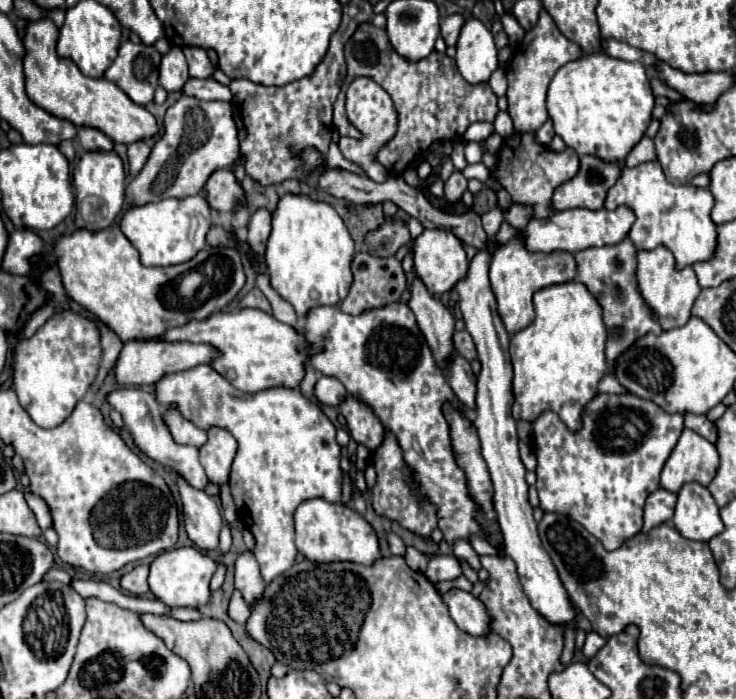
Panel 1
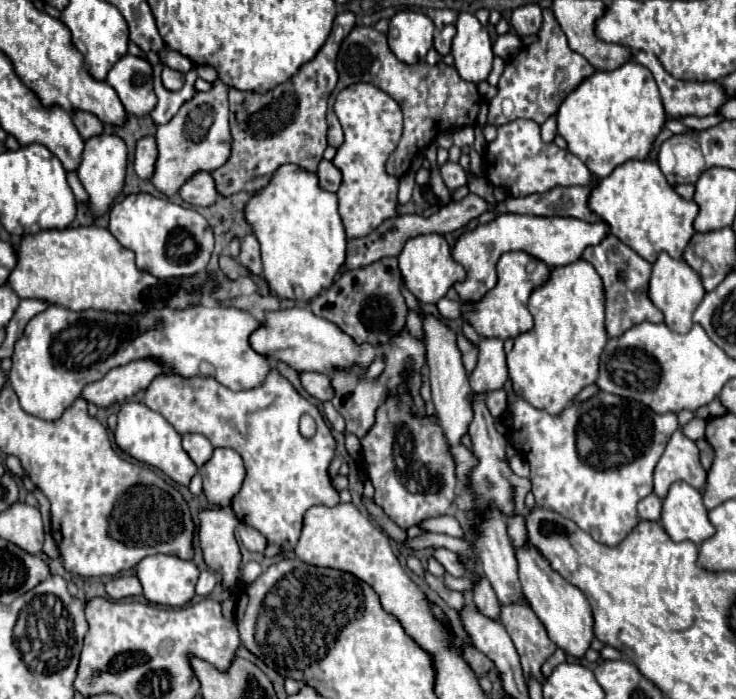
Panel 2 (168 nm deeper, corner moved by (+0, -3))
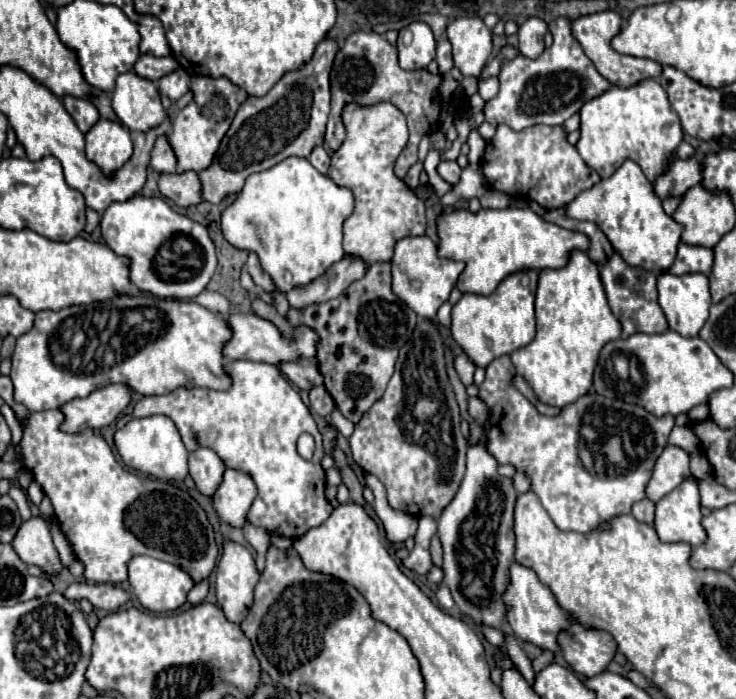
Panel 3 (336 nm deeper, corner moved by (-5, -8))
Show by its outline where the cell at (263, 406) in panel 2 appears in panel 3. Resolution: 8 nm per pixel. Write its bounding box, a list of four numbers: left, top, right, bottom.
[134,360,334,540]

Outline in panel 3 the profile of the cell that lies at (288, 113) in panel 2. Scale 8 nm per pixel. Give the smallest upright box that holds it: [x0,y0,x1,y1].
[200,38,338,204]

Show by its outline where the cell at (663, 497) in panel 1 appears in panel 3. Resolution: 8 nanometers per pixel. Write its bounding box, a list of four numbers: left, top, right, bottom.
[632,498,656,524]

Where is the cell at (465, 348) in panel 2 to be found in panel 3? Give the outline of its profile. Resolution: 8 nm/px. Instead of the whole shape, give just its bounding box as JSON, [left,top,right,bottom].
[454,352,476,386]

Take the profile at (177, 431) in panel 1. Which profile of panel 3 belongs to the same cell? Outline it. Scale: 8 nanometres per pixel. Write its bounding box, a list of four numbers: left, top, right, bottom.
[188,448,226,496]

